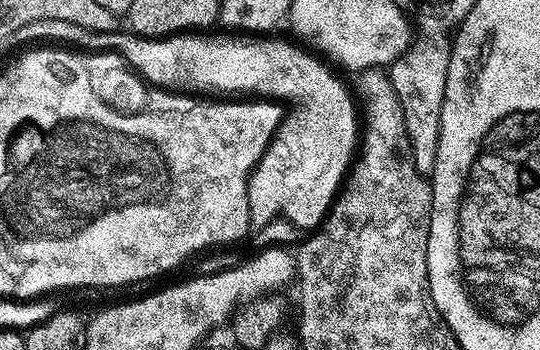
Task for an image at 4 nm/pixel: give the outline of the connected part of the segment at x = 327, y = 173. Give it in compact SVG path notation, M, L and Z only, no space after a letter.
M44 19L26 24L18 39L24 43L30 42L31 39L44 39L40 41L67 45L84 53L120 55L124 62L151 86L173 93L187 93L193 97L259 97L264 101L279 101L286 105L279 129L268 142L268 148L264 150L264 155L258 160L248 179L248 225L255 232L270 226L275 219L285 219L286 222L301 227L304 233L311 232L324 222L324 216L328 214L332 200L337 198L344 176L352 166L352 160L358 150L358 107L349 88L348 91L344 88L343 81L335 75L337 72L323 58L317 57L311 50L295 42L292 44L284 39L268 39L272 37L264 33L208 34L212 33L181 33L168 35L165 39L143 39L142 36L131 34L124 29L102 31L73 20Z

